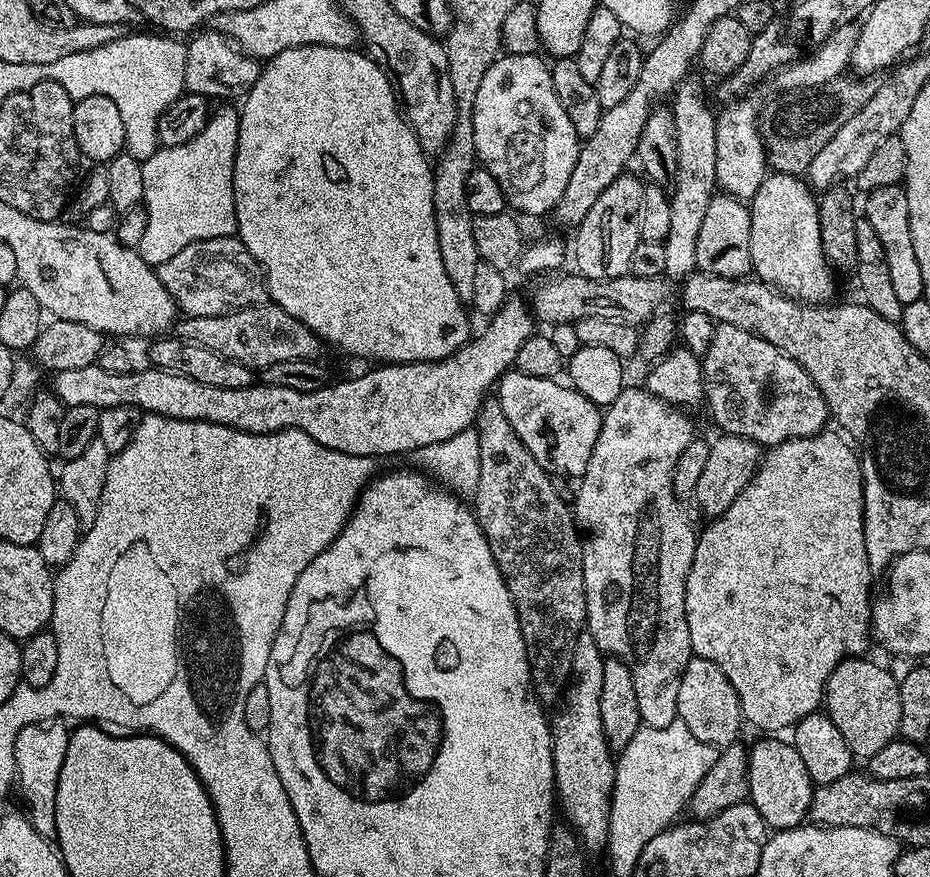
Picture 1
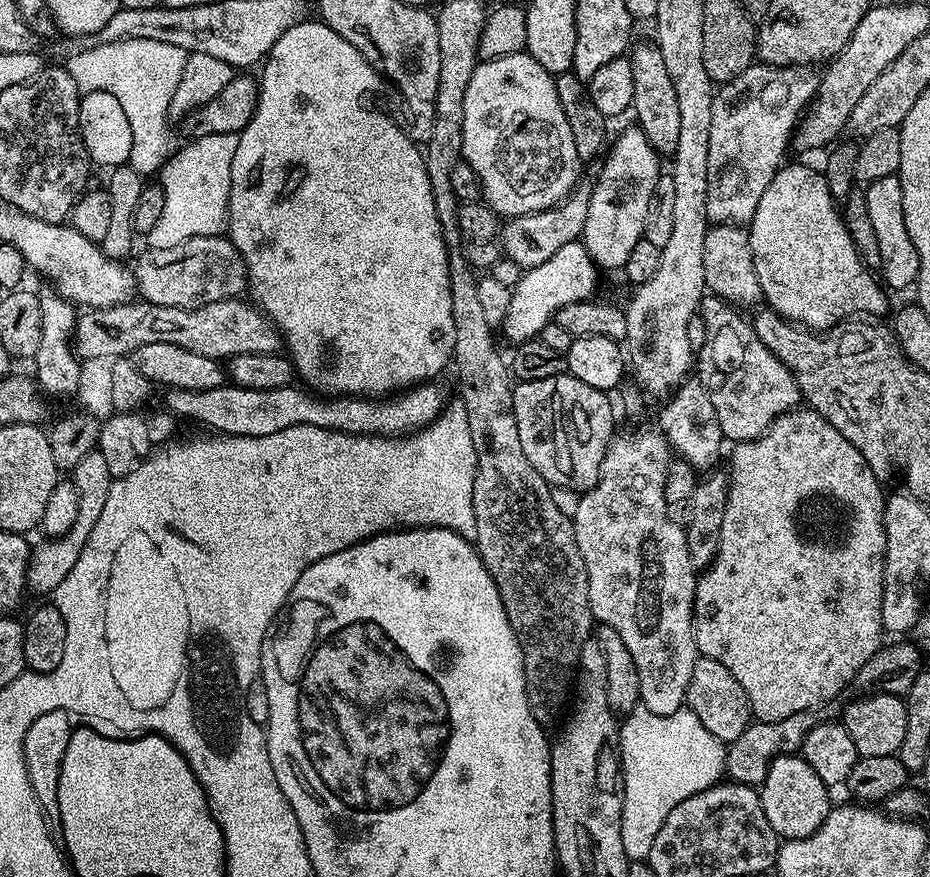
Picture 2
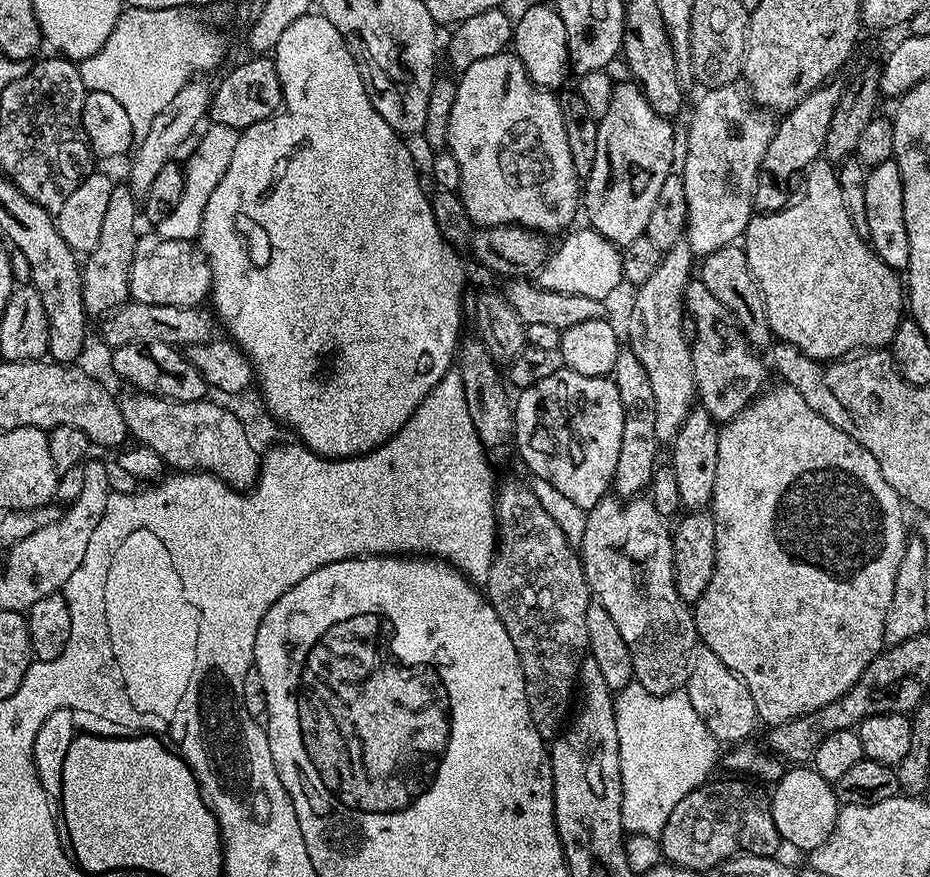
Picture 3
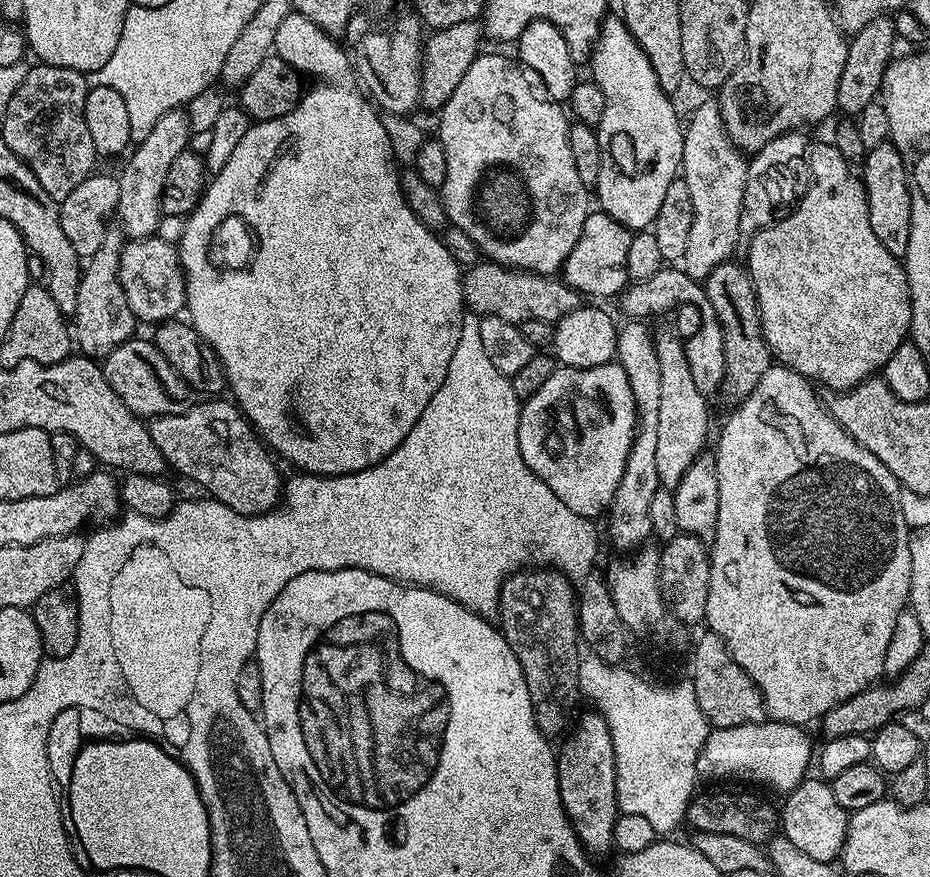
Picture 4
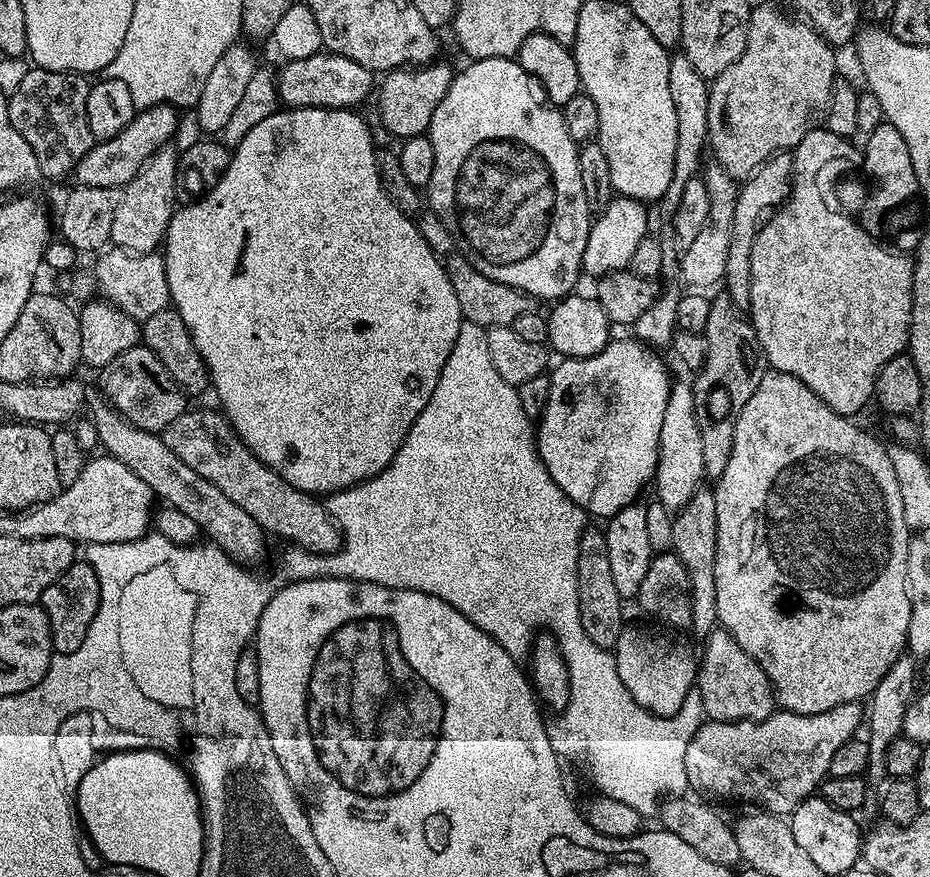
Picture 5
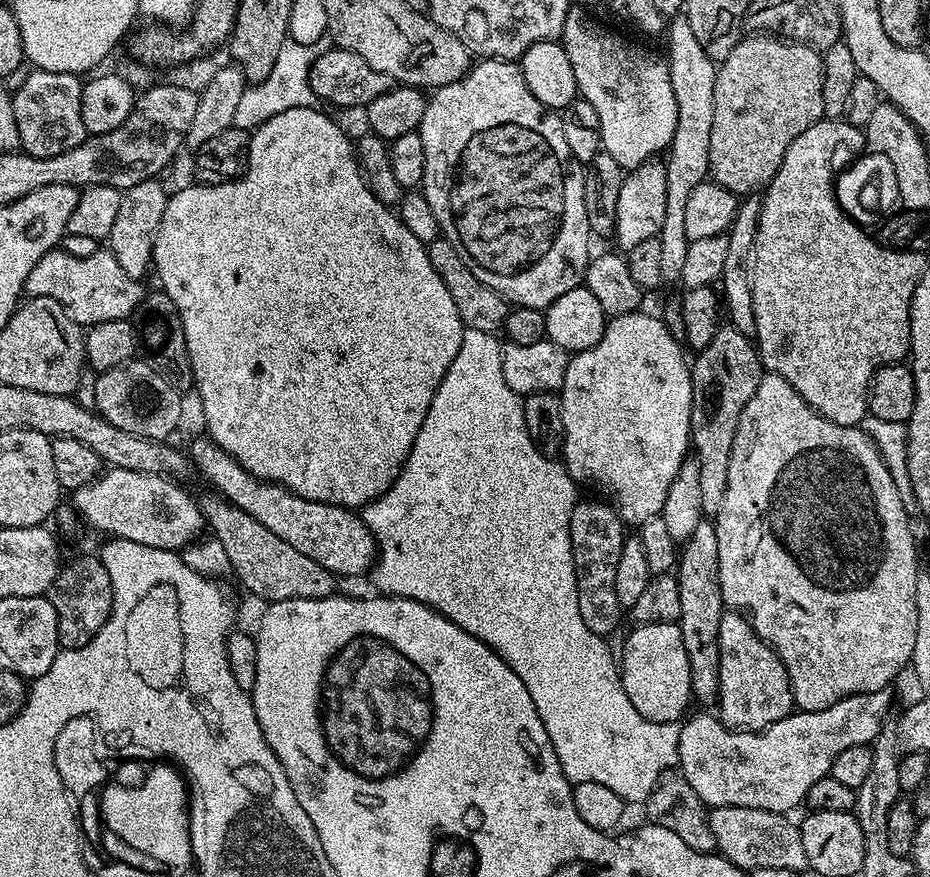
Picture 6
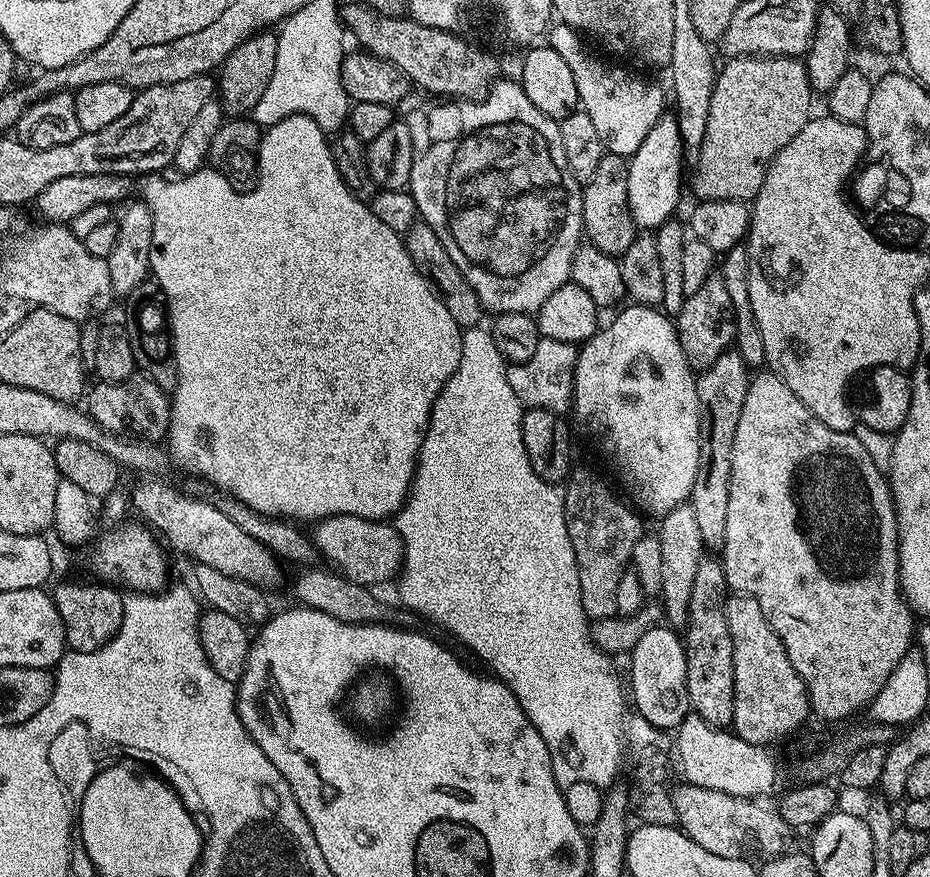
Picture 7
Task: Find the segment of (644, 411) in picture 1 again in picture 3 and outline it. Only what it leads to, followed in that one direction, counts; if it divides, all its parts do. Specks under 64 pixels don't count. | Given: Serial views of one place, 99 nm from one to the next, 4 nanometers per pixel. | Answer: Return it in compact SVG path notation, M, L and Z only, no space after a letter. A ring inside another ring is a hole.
M609 494L586 512L586 530L578 545L578 555L584 564L588 591L614 618L618 631L630 649L634 662L634 680L650 694L665 696L681 691L687 685L692 669L692 652L698 646L696 617L689 601L678 594L674 582L674 558L672 557L672 532L666 521L654 510L651 499L632 498L623 508L615 495Z

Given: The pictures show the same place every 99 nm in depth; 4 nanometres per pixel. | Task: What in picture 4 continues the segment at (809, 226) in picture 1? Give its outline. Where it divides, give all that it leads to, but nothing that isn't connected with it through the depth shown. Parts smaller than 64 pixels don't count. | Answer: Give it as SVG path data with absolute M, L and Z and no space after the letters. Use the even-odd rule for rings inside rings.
M813 143L806 153L806 165L812 171L812 181L808 184L808 189L804 192L804 197L789 211L782 220L763 228L757 236L752 237L748 248L748 260L746 267L749 276L752 277L752 285L756 291L756 304L760 308L760 325L764 331L764 337L768 343L768 348L773 357L779 363L802 374L813 385L821 389L832 388L833 393L839 394L858 386L863 380L875 377L877 373L884 369L886 362L890 362L890 354L898 350L898 346L909 339L912 327L912 299L908 289L908 279L904 273L904 265L901 257L890 254L882 242L878 242L878 234L874 234L874 226L870 226L870 214L868 213L868 196L864 193L864 186L859 175L854 173L853 165L849 164L846 158L837 150L835 143L828 144Z

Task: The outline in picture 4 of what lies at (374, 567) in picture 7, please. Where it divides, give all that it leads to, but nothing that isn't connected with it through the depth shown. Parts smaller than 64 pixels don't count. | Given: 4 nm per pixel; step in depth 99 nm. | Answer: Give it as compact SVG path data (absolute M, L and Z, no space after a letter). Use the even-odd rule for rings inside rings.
M204 398L201 399L204 400L201 404L200 401L193 403L192 408L182 414L157 416L147 425L148 433L150 438L154 438L154 446L162 450L164 463L171 471L173 468L178 475L201 484L211 499L230 506L230 510L243 516L261 516L281 503L282 476L280 480L280 472L272 461L273 453L262 443L261 437L245 418L244 413L235 403L228 401L227 404L220 399L224 398Z

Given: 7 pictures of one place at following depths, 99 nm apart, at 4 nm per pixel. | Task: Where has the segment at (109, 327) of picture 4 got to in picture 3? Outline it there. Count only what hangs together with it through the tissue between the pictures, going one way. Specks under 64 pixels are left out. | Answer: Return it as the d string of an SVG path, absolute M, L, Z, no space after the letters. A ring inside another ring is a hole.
M120 182L110 191L110 202L107 203L106 214L103 215L102 230L99 232L98 244L92 252L87 253L82 264L82 302L86 306L89 317L103 318L109 312L129 303L128 275L134 262L134 250L138 239L136 232L136 216L138 220L138 196Z

